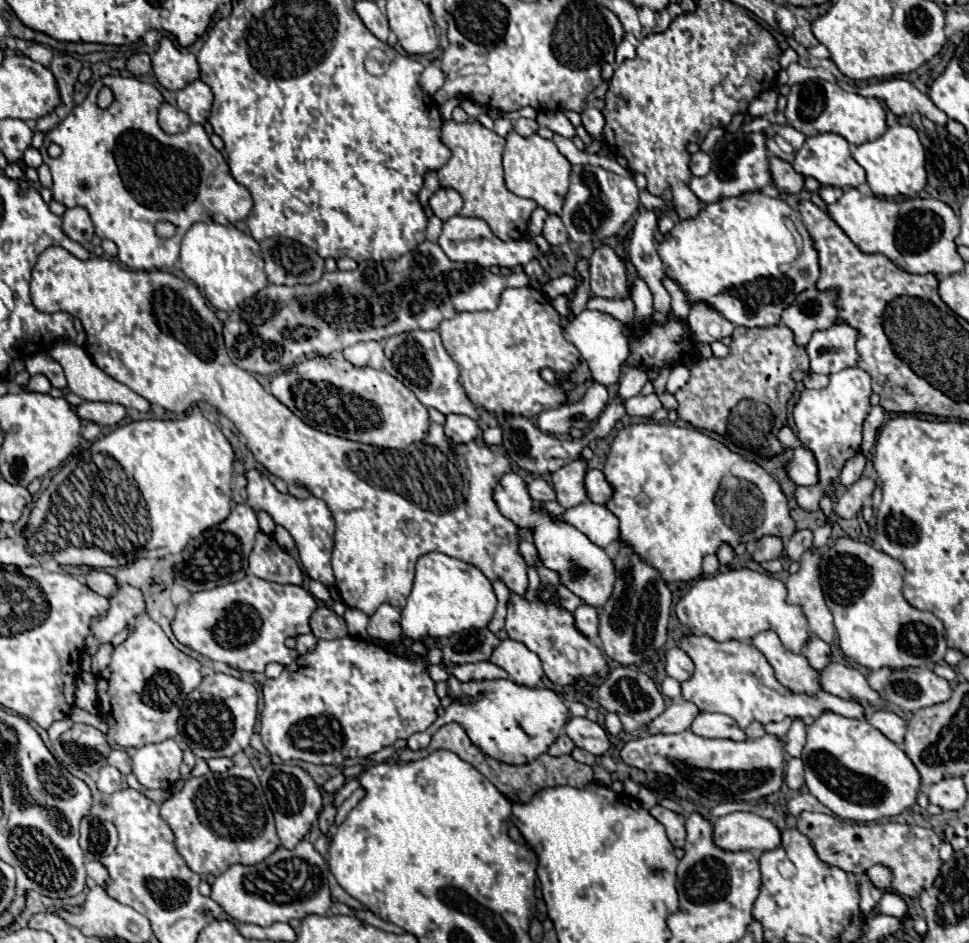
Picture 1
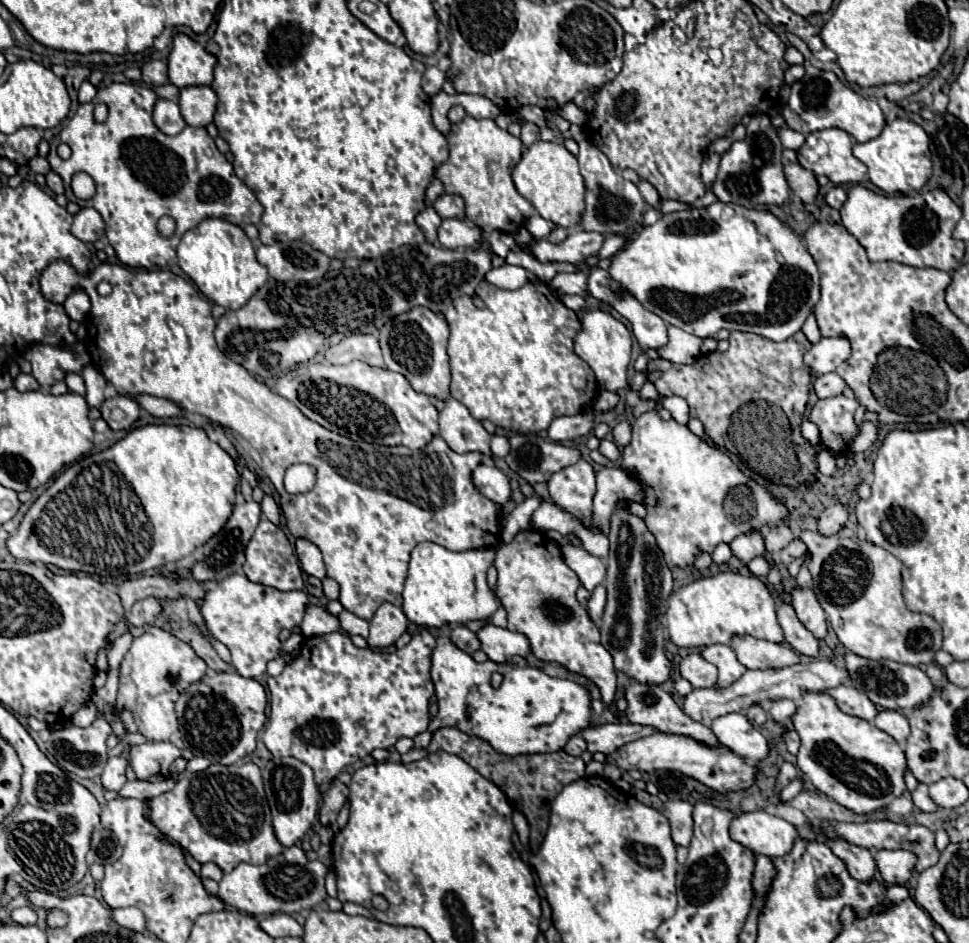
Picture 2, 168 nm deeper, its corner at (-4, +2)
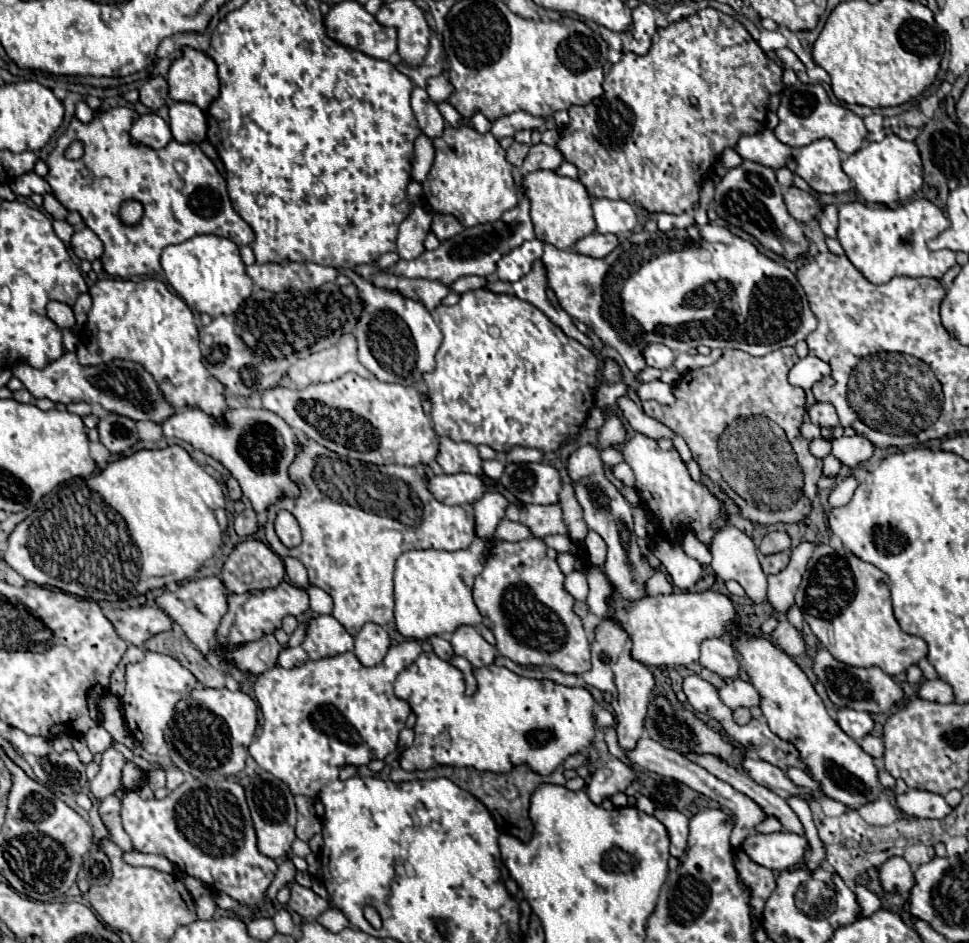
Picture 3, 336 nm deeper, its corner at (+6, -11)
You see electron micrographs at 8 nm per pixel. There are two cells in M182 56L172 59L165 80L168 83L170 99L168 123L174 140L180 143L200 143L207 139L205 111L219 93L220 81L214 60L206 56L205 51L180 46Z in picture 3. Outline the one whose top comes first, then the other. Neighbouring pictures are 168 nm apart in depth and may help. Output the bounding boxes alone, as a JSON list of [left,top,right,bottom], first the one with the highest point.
[[165,47,219,111],[168,102,207,143]]

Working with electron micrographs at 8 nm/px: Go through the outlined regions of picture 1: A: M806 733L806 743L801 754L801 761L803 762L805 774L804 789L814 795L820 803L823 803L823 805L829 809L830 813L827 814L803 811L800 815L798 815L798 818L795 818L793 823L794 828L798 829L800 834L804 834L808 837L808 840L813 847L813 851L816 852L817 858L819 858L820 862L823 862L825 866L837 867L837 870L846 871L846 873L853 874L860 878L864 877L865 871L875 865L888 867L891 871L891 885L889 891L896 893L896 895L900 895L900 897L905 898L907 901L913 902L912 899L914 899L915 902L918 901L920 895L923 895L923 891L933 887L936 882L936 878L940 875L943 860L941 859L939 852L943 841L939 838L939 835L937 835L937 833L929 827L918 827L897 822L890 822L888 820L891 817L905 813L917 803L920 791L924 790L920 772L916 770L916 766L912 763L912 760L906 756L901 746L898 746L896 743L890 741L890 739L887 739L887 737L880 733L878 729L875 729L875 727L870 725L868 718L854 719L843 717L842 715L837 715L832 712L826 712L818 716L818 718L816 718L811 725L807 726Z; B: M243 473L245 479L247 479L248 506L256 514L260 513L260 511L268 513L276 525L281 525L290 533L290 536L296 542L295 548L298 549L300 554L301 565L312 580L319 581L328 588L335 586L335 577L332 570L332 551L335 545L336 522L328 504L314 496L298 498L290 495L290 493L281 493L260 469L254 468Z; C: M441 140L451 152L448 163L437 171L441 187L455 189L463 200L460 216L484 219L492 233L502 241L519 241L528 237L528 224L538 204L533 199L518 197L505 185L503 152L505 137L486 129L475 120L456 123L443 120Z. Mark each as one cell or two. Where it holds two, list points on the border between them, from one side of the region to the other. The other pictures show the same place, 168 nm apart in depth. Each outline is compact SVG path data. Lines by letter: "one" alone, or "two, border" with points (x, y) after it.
A: two, border (830, 813), (857, 822), (868, 823), (887, 820)
B: one
C: one

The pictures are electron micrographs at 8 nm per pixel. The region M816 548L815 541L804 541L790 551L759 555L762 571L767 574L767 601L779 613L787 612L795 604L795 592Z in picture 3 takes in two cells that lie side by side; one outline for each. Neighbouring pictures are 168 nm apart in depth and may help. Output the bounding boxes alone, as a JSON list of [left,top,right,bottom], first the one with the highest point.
[[767,541,816,613],[759,551,790,576]]

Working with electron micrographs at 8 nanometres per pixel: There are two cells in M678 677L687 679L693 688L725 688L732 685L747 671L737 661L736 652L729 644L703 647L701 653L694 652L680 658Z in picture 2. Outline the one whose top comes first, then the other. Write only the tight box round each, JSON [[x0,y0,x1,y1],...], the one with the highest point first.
[[701,644,747,688],[678,652,718,688]]

